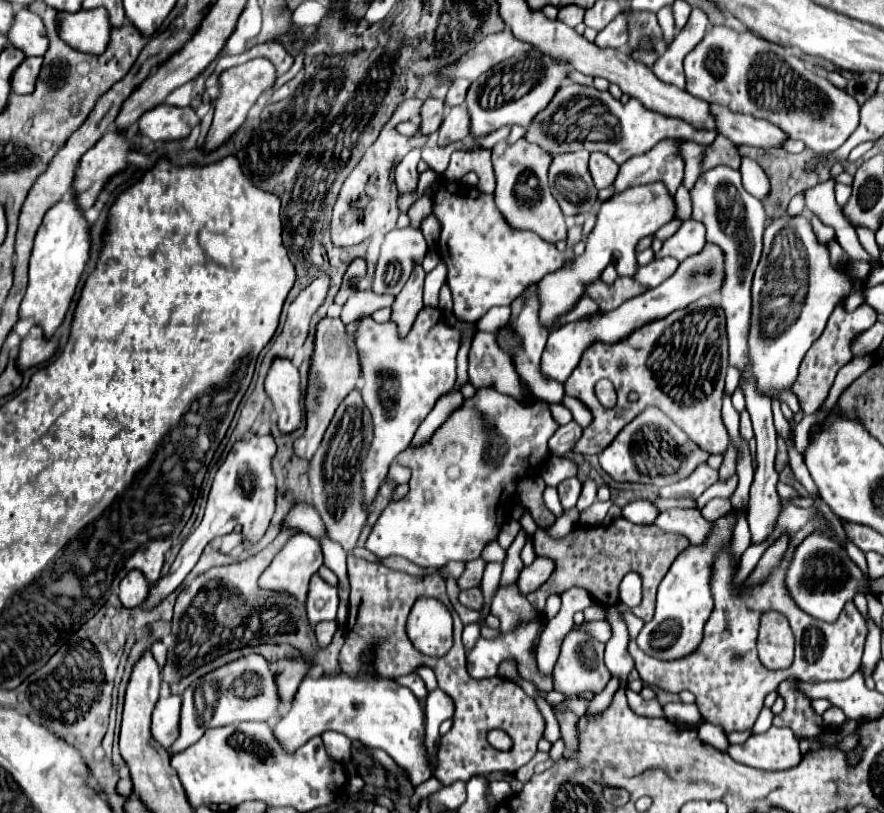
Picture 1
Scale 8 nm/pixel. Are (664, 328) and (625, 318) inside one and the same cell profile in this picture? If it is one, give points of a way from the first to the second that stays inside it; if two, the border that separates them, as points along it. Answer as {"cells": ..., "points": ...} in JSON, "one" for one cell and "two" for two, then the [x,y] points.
{"cells":"two","points":[[623,338],[626,338],[627,334],[639,329],[639,326],[644,326],[646,323],[656,321],[656,319],[663,319],[674,311]]}

